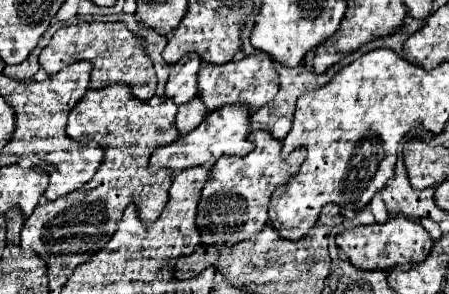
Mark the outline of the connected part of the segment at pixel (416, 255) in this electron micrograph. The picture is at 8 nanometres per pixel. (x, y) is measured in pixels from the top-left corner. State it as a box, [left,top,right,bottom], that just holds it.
[335,216,433,270]

